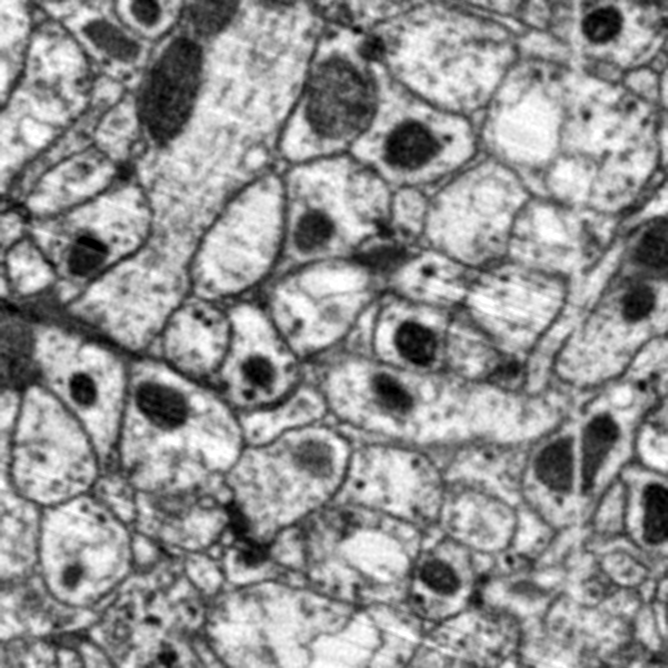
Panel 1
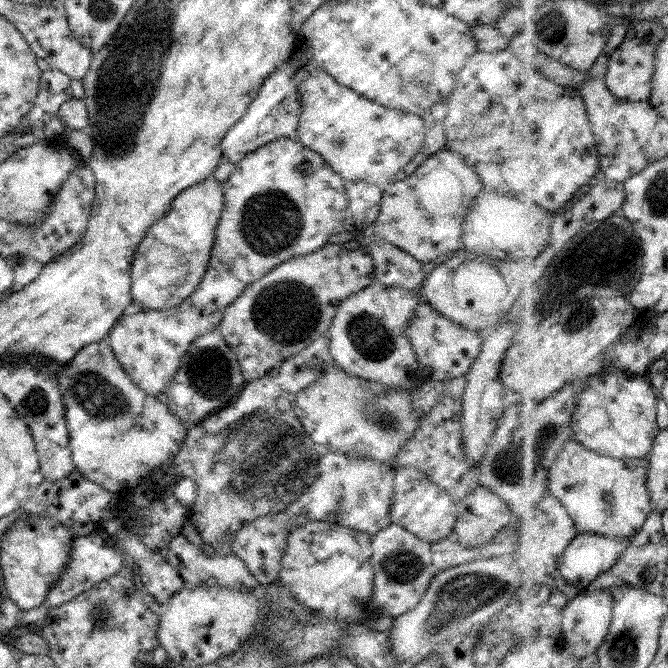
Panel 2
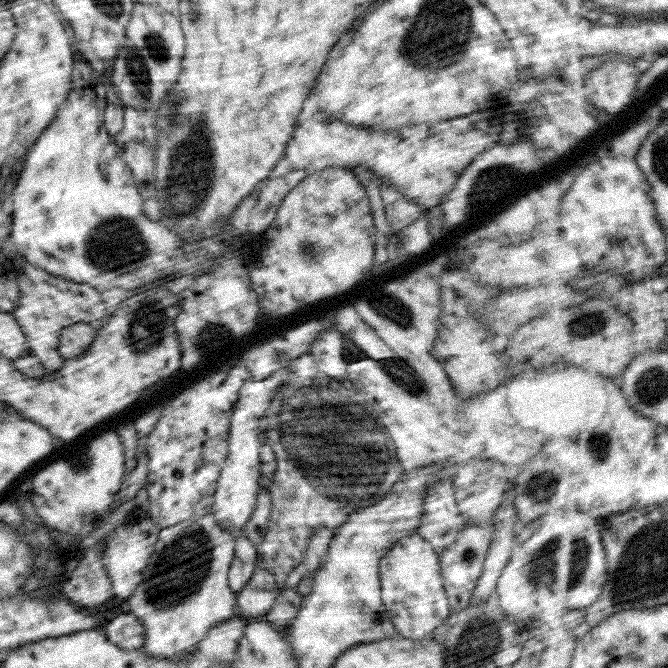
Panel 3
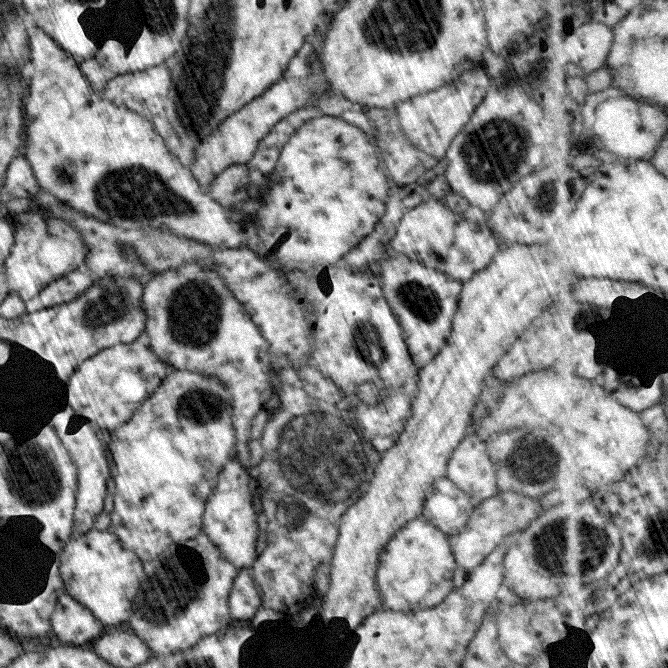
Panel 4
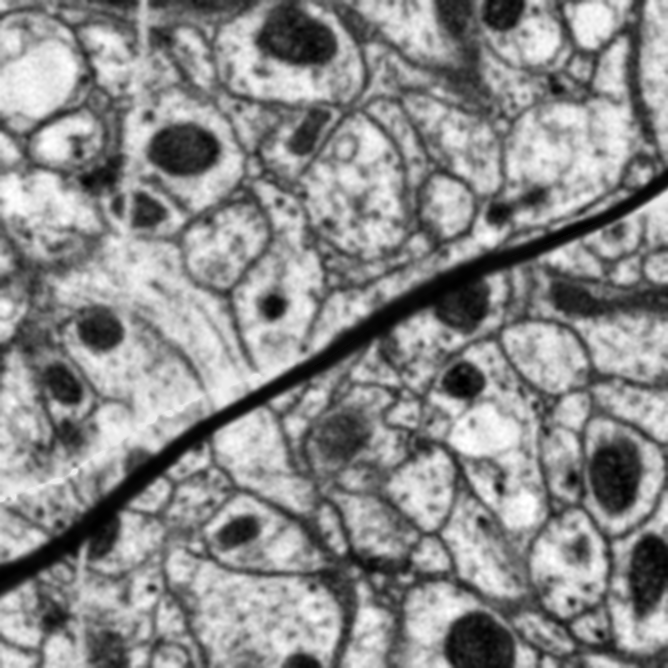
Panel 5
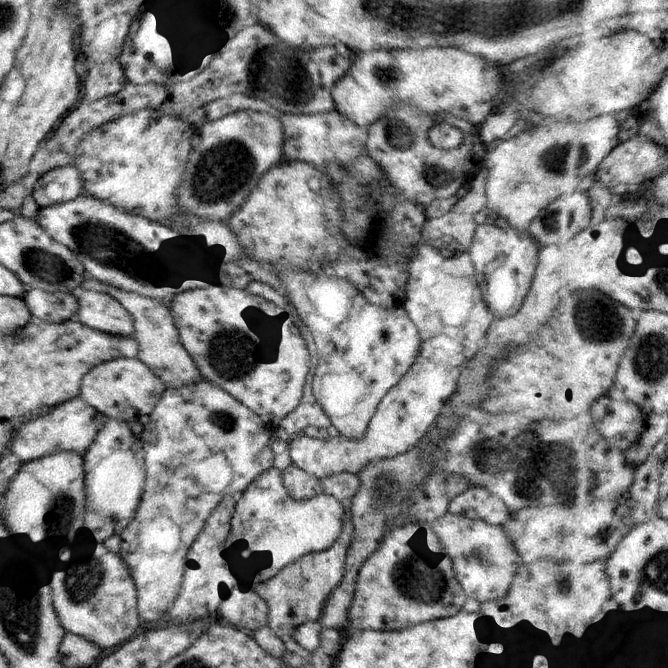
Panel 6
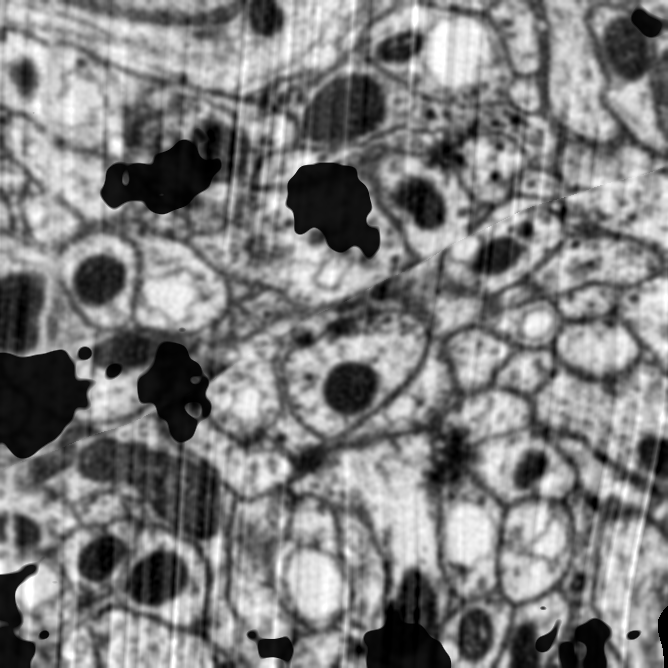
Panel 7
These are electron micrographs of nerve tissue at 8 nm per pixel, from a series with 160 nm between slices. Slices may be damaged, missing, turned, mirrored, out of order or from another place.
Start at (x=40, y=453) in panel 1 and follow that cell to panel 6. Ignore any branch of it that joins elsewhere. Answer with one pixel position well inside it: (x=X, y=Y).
(x=44, y=500)

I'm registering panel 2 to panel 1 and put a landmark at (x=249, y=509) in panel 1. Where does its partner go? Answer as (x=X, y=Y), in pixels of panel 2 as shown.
(x=200, y=507)

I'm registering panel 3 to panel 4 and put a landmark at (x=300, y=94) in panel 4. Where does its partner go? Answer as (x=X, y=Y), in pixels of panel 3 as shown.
(x=304, y=153)

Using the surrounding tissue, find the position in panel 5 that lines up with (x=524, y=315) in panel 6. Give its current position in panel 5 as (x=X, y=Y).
(x=179, y=309)

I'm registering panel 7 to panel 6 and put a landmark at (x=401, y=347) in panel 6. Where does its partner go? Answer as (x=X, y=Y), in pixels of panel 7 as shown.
(x=218, y=348)

